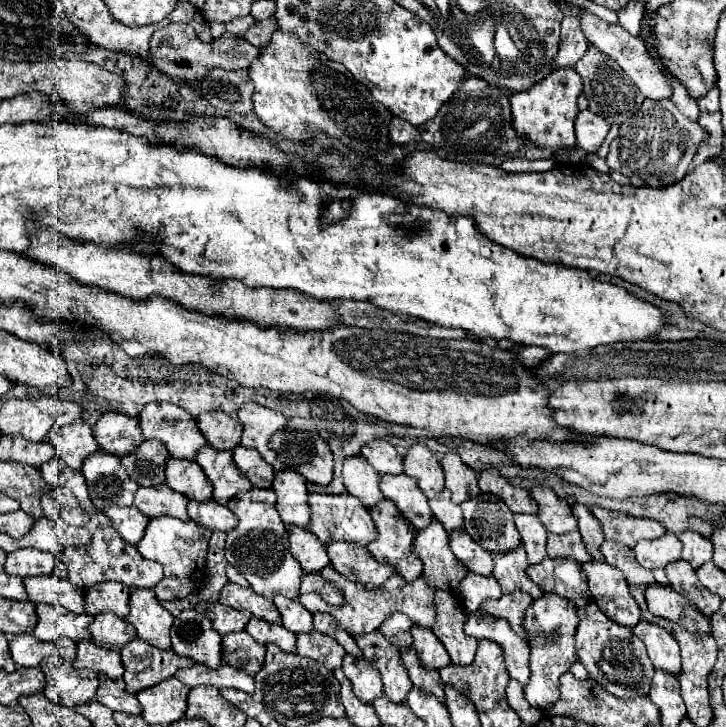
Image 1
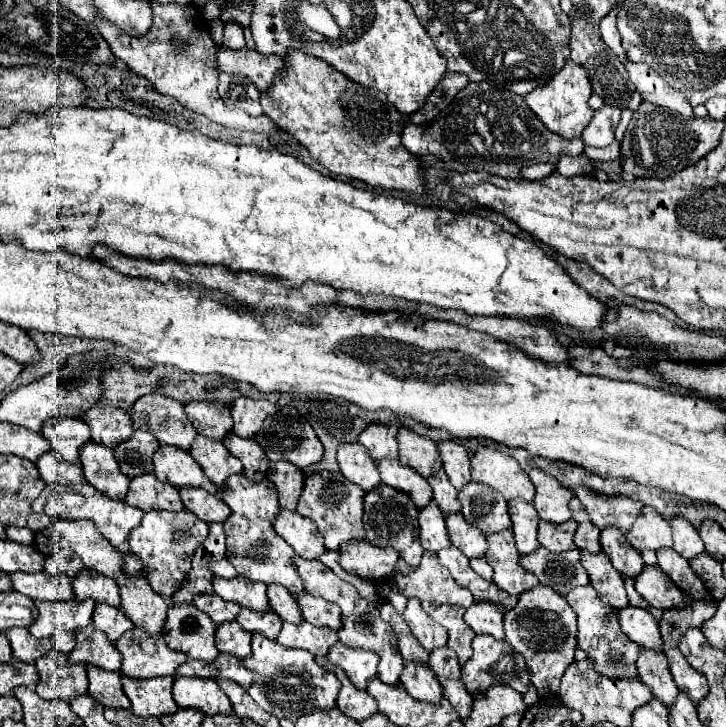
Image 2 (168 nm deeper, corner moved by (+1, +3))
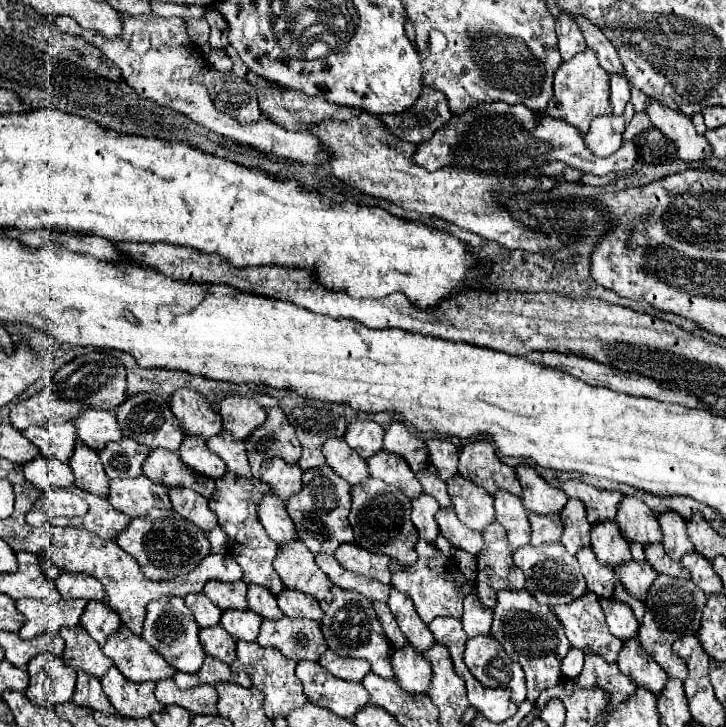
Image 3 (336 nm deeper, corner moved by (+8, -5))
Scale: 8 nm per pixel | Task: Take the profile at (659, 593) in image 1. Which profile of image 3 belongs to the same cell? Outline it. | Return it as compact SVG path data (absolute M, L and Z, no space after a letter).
M634 560L618 566L616 574L620 576L620 582L628 590L628 594L634 596L634 598L644 596L648 592L648 588L652 586L652 582L656 580L656 576L658 576L652 570L650 564L646 564L646 562L634 562Z

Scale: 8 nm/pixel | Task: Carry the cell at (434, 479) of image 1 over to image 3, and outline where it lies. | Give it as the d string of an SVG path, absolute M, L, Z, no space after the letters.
M394 422L386 430L384 450L390 452L390 454L402 456L408 462L408 466L412 468L414 474L420 472L420 468L424 468L424 464L428 462L426 442L418 436L412 436L402 422Z

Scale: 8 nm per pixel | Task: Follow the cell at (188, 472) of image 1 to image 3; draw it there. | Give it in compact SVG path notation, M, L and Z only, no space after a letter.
M164 448L152 450L142 470L152 482L164 484L166 488L192 486L192 482L198 482L198 476L180 460L180 456Z

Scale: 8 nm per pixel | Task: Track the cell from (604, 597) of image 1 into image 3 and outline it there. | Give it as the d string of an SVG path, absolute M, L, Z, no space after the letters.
M584 548L576 554L576 560L582 568L582 574L586 578L588 590L594 592L598 598L610 600L614 594L614 570L598 564L594 552L590 548Z

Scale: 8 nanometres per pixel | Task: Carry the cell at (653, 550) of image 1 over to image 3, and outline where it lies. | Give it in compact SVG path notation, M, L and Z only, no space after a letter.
M626 496L620 502L616 524L620 526L620 532L628 542L638 542L642 546L662 542L662 532L656 514L638 498Z

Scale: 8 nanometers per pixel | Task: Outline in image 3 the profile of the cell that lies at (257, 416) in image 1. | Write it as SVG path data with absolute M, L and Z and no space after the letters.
M228 396L220 402L220 416L224 430L230 432L234 440L244 440L254 428L264 424L266 412L250 398Z

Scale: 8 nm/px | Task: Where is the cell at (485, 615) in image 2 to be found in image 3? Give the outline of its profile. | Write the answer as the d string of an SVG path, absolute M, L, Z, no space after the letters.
M472 594L466 596L464 600L464 616L462 616L462 626L468 638L474 636L488 636L490 634L490 626L492 626L492 610L484 608L484 604L480 604L480 600Z

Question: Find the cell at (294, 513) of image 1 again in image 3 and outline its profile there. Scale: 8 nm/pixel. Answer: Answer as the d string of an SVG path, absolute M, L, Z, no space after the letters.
M280 458L266 460L260 470L260 480L270 486L270 494L288 500L302 488L302 470L298 464L286 464Z

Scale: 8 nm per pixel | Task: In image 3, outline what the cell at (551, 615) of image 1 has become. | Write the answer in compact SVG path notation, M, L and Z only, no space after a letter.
M504 590L498 594L498 604L494 608L492 636L504 646L508 656L522 666L526 674L526 688L530 702L536 702L542 690L560 684L562 680L560 664L571 649L564 634L564 626L560 624L560 620L556 620L556 614L548 606L538 604L526 590L520 592Z

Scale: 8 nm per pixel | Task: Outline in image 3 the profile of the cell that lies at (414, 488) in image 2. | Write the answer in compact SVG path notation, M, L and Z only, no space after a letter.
M382 450L376 456L370 456L366 460L366 464L368 464L372 478L380 478L386 484L400 488L410 500L414 500L416 496L422 494L420 482L416 480L414 472L408 468L404 458L400 458L396 454L388 454Z

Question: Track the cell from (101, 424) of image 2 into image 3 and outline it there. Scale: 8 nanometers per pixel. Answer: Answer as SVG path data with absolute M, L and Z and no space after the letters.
M88 410L80 414L74 424L78 430L78 440L88 444L96 452L100 452L104 444L112 440L120 440L122 436L114 412L108 410Z

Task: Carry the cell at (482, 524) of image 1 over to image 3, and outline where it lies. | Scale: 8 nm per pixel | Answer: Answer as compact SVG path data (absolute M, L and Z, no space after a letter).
M454 476L452 480L448 480L448 494L452 498L456 516L468 528L482 532L488 524L494 522L492 496L484 492L484 488L480 488L478 484L472 484L472 480Z

